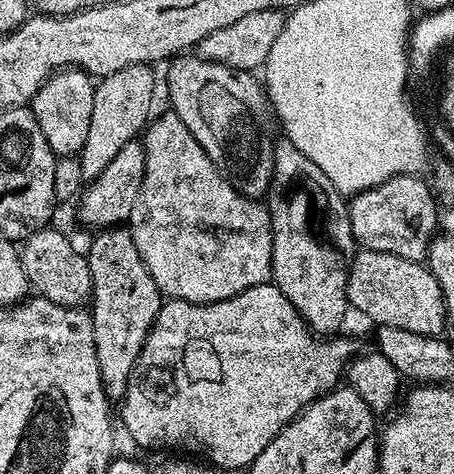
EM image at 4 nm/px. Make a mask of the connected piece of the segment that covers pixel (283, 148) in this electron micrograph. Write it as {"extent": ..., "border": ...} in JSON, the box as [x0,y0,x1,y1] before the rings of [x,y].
{"extent":[267,141,355,337],"border":[[[288,141],[273,144],[273,182],[267,192],[273,226],[271,282],[295,305],[310,331],[329,337],[350,310],[347,297],[349,265],[355,240],[346,196],[331,185],[331,177]]]}

